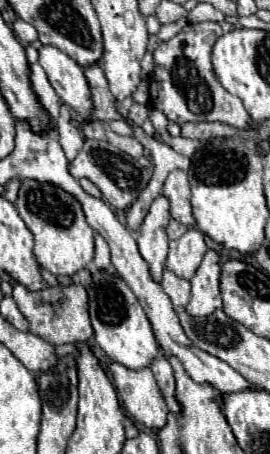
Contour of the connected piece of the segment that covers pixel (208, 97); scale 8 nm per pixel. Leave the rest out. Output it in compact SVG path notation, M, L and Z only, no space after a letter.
M187 23L185 29L169 41L163 41L155 51L155 73L151 79L151 107L165 113L169 121L179 125L193 121L219 121L243 129L249 123L249 113L245 111L239 97L231 95L217 81L211 67L211 49L221 37L219 23Z

